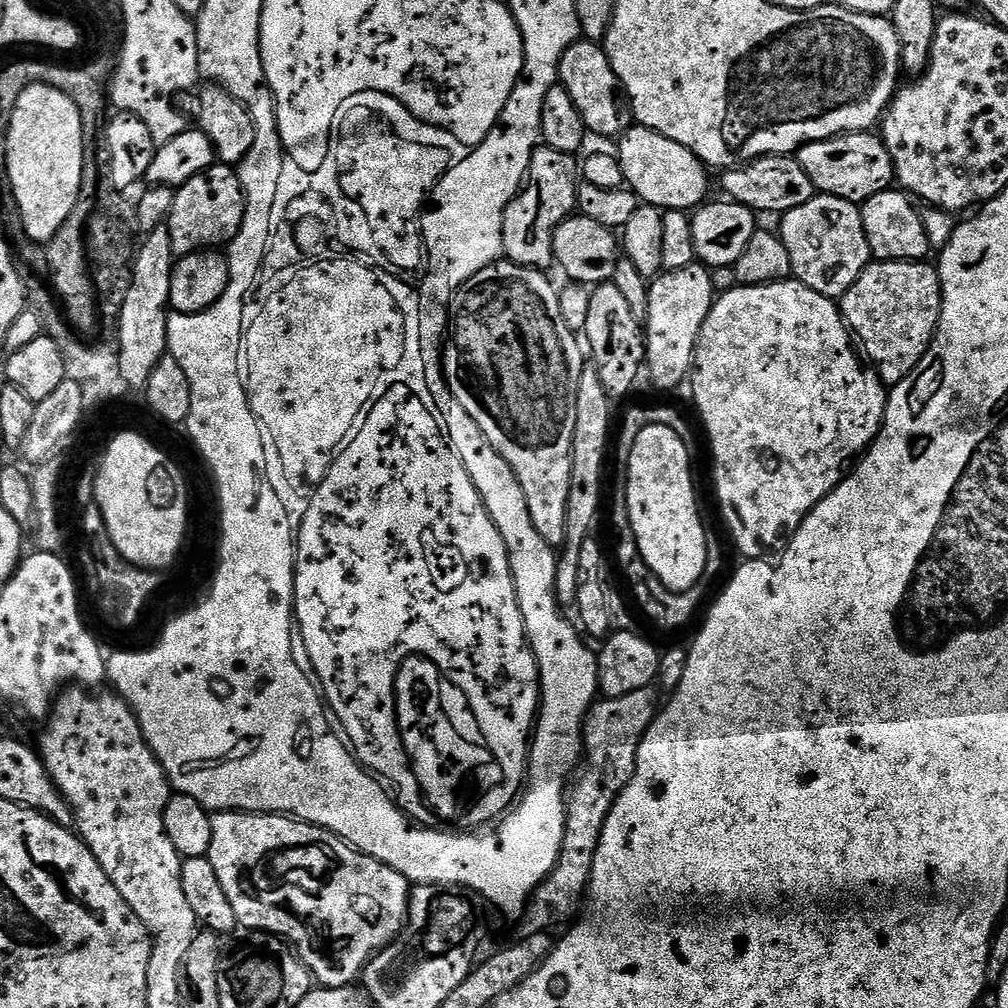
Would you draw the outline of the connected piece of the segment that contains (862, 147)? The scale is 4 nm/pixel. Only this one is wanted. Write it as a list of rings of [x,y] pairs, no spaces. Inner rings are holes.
[[[850,132],[842,136],[831,136],[829,140],[819,140],[804,144],[794,159],[810,174],[817,193],[834,195],[851,203],[863,205],[874,194],[887,192],[893,187],[896,168],[879,135],[867,132]]]

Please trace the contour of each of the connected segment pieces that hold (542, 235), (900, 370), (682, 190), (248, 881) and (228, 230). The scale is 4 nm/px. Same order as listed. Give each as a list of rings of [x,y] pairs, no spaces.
[[[537,147],[528,167],[526,183],[504,211],[502,238],[504,256],[514,264],[548,270],[553,267],[554,234],[563,220],[577,211],[576,191],[582,183],[581,165],[571,152]]]
[[[876,260],[868,265],[844,293],[838,304],[844,313],[844,322],[862,345],[863,355],[874,365],[876,375],[885,386],[895,386],[905,380],[930,350],[940,326],[943,294],[939,271],[933,265],[931,268],[928,262],[919,260]]]
[[[629,127],[619,137],[618,157],[627,187],[631,188],[641,201],[655,208],[667,210],[679,208],[692,210],[705,203],[708,192],[709,169],[686,146],[658,134],[652,128]]]
[[[216,810],[211,813],[212,818],[212,842],[208,851],[207,860],[214,866],[214,872],[218,874],[218,880],[222,882],[222,888],[230,898],[230,904],[234,906],[236,923],[241,929],[257,928],[257,933],[267,934],[273,938],[279,938],[287,942],[298,953],[309,972],[312,973],[315,983],[325,988],[346,988],[353,982],[361,979],[364,967],[376,953],[388,947],[399,936],[408,919],[408,905],[410,903],[410,881],[398,870],[386,866],[373,856],[367,856],[359,852],[345,840],[332,832],[319,828],[317,824],[308,824],[305,820],[297,820],[287,814],[269,814],[266,812],[238,812],[235,810]]]
[[[219,162],[202,174],[190,178],[176,188],[172,213],[166,225],[172,243],[173,257],[188,256],[192,252],[216,250],[231,245],[244,217],[244,187],[235,167]]]

